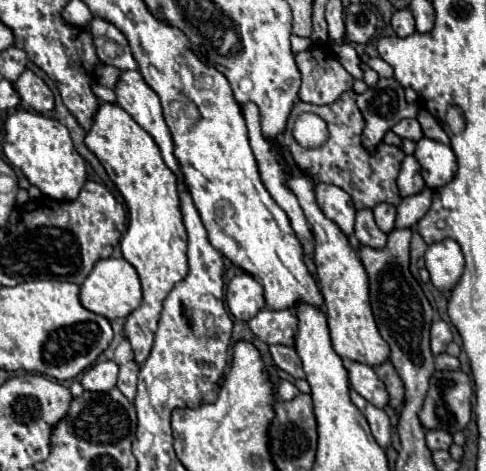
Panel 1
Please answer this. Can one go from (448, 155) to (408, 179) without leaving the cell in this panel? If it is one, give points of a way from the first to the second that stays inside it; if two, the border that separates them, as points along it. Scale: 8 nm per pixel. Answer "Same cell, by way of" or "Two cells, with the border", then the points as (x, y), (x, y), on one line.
Two cells, with the border (414, 154), (416, 156), (416, 159), (418, 160), (418, 163), (420, 163), (422, 177), (426, 182), (426, 186)

